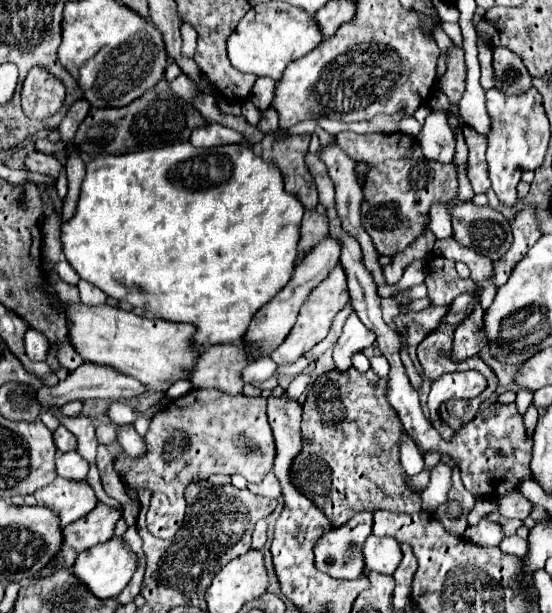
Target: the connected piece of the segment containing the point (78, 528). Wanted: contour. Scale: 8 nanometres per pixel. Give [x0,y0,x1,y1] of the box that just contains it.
[52,502,122,568]

